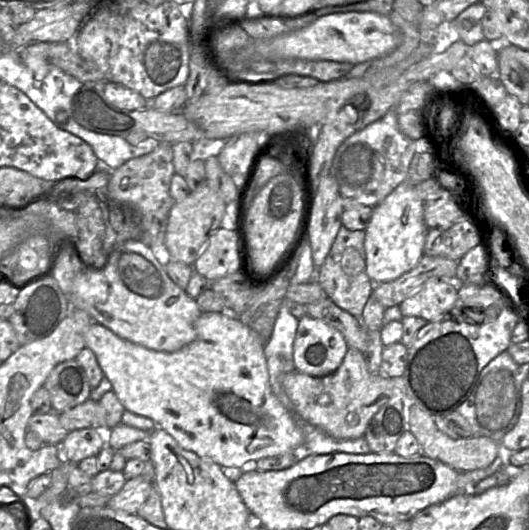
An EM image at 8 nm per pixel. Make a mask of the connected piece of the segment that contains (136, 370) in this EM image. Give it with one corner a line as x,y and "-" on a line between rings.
221,312
202,313
195,323
196,336
189,344
178,351
168,353
150,350
141,345
124,340
103,325
93,322
84,334
86,347
93,351
103,374
112,384
112,390
124,408
134,414
150,418
156,426
169,433
185,450
194,452
199,457
218,464
222,468
241,468
255,466
263,458
275,457
289,452
297,452
303,443
303,433
296,423
296,417
288,411
274,395
269,382
267,361
264,354
264,342
261,336
243,324
239,318
230,318

